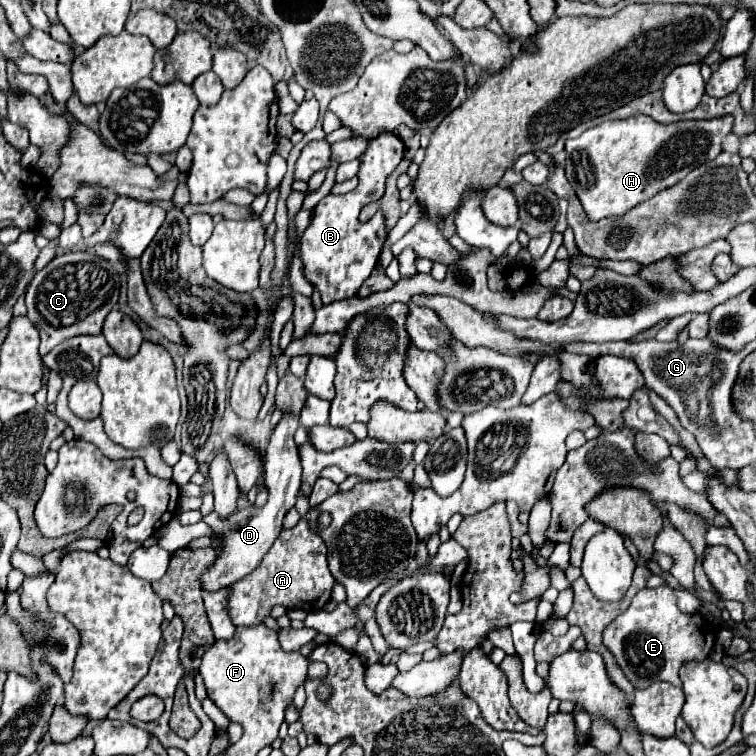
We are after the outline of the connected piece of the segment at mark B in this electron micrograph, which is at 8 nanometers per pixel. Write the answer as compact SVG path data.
M379 134L359 156L359 184L355 190L343 196L325 196L315 208L307 230L301 234L301 262L303 274L309 284L313 284L323 302L335 302L341 298L351 298L357 294L361 284L369 278L377 264L381 248L387 240L385 216L379 212L367 224L359 222L359 212L363 206L377 202L385 194L385 180L401 162L405 152L403 140L395 134Z

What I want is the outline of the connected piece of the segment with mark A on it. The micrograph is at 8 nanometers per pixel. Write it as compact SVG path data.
M299 520L293 530L283 530L261 564L245 578L233 582L227 590L227 612L235 626L257 626L275 604L285 608L305 608L305 612L321 610L329 598L335 578L327 568L327 546L323 538L309 528L307 520Z

